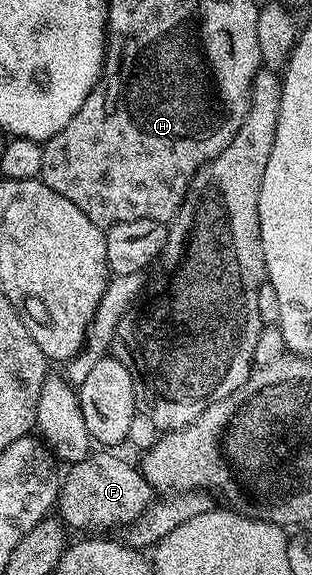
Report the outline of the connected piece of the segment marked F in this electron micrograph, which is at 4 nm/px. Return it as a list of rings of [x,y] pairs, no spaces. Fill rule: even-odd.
[[[90,453],[86,459],[80,460],[69,468],[61,476],[60,486],[58,488],[58,501],[56,504],[57,514],[60,516],[61,522],[67,528],[73,527],[118,527],[135,523],[140,516],[146,512],[147,507],[152,502],[152,488],[150,482],[142,476],[141,470],[137,466],[134,467],[126,459],[114,455],[118,453],[102,453],[106,455],[96,455]]]

